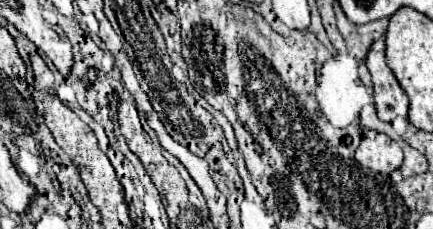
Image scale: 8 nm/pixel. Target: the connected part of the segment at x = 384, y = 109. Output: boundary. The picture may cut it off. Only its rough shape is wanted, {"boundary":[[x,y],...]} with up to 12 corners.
{"boundary":[[384,40],[366,58],[378,118],[408,118],[408,96],[384,60]]}

